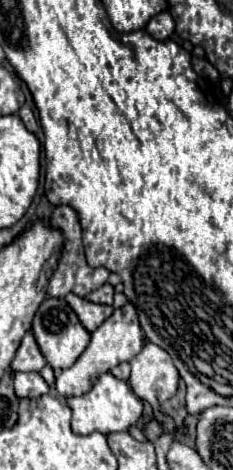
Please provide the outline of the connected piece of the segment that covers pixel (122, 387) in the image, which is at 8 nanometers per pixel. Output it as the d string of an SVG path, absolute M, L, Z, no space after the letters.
M103 373L89 393L79 397L69 397L67 405L73 411L73 421L71 421L73 431L79 435L89 435L93 431L99 431L103 435L129 431L129 427L137 425L143 419L143 401L137 399L137 395L131 391L131 387L125 381L115 379L111 373Z

